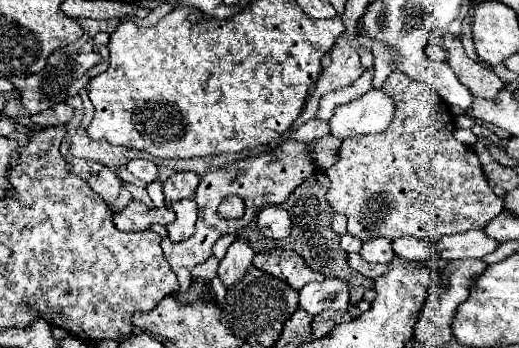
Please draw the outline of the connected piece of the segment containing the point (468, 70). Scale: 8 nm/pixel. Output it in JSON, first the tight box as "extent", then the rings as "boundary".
{"extent":[443,33,503,99],"boundary":[[[451,33],[443,35],[443,47],[449,53],[447,63],[457,73],[457,79],[473,95],[483,97],[483,99],[495,99],[497,97],[497,93],[503,89],[503,81],[489,67],[483,67],[481,63],[471,61],[465,55],[463,45],[461,45],[461,41],[455,35],[451,35]]]}

